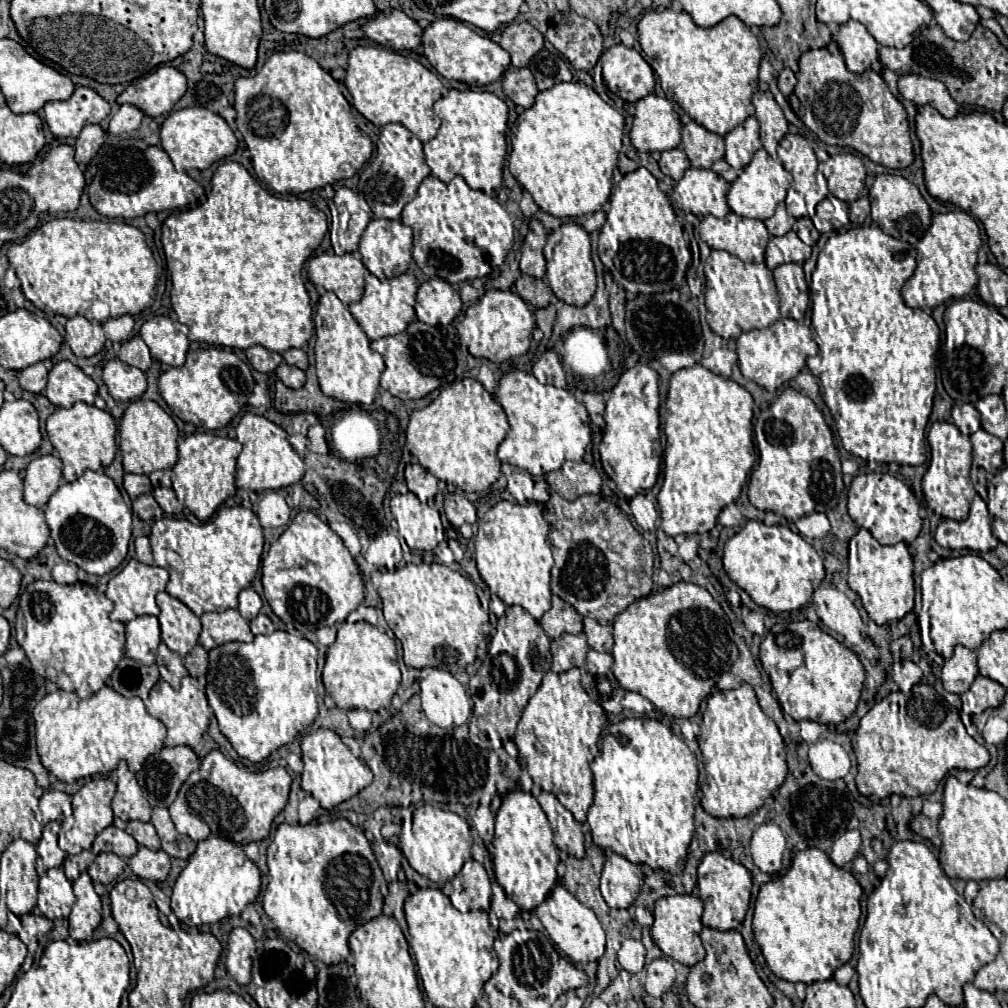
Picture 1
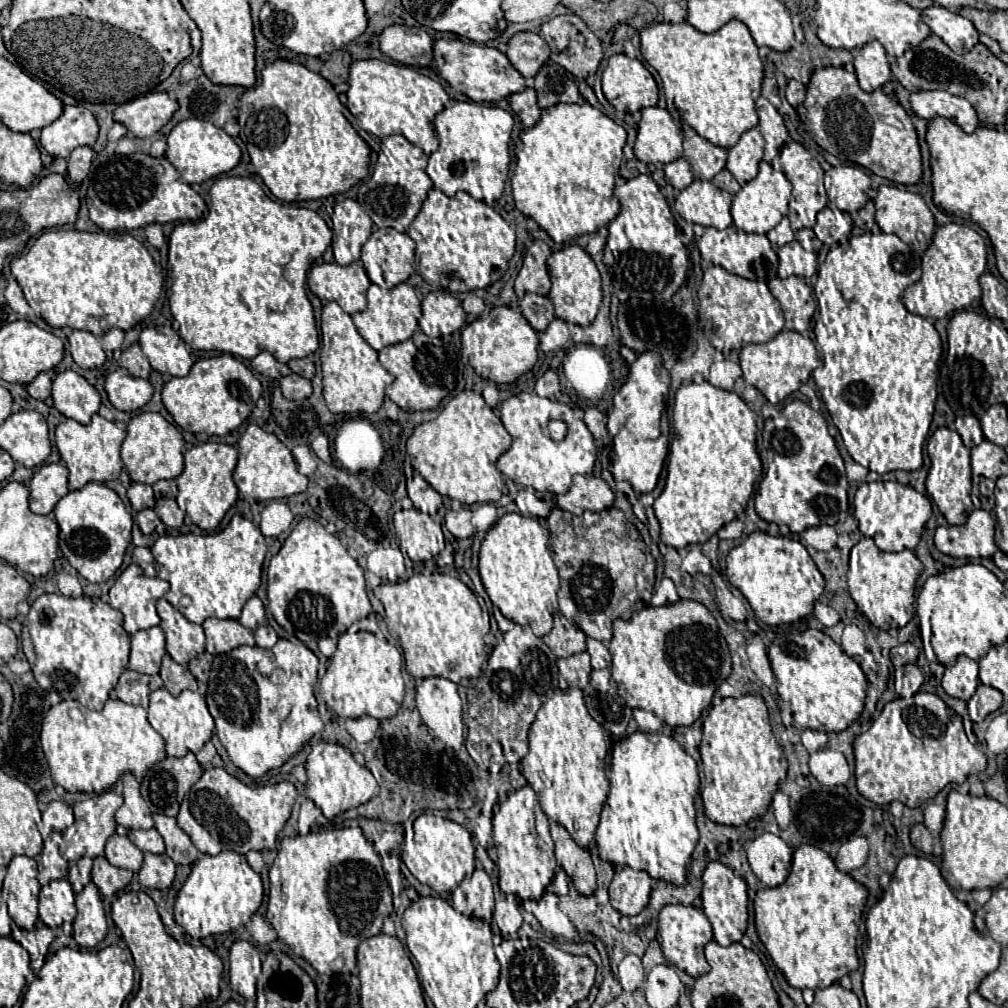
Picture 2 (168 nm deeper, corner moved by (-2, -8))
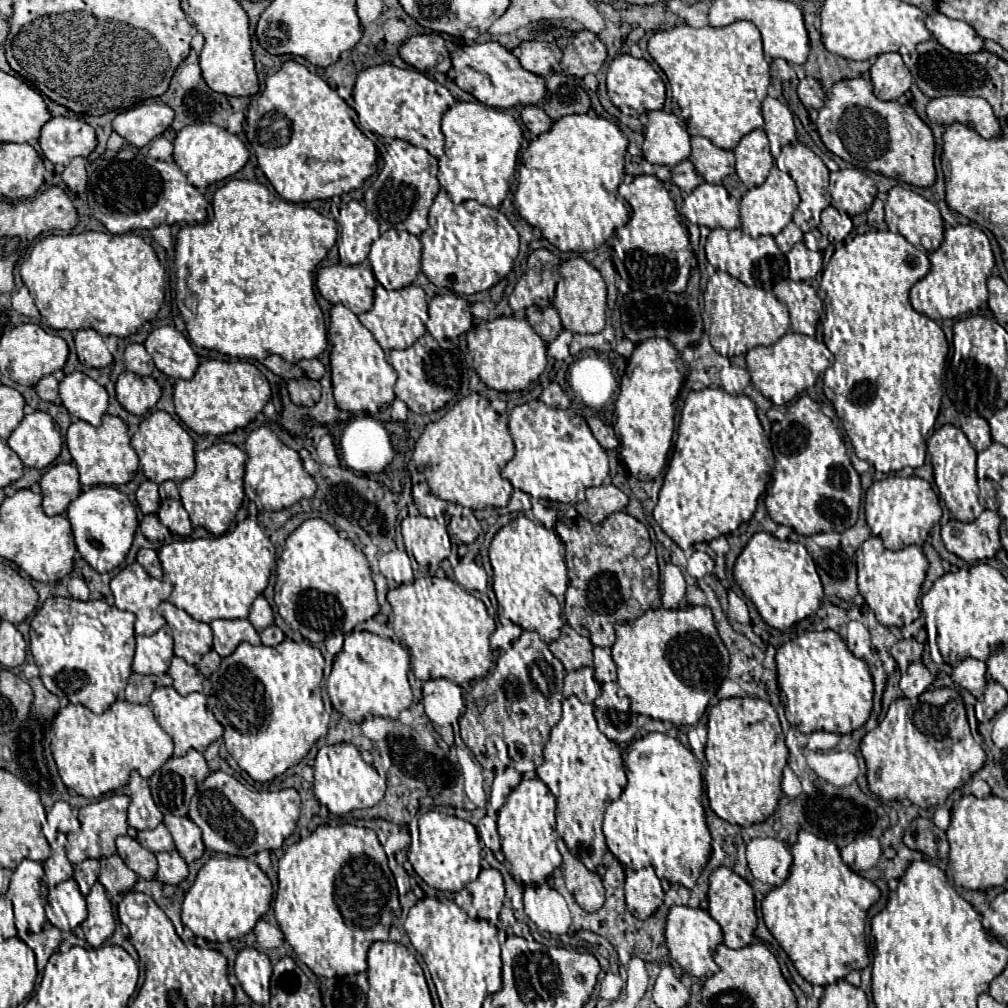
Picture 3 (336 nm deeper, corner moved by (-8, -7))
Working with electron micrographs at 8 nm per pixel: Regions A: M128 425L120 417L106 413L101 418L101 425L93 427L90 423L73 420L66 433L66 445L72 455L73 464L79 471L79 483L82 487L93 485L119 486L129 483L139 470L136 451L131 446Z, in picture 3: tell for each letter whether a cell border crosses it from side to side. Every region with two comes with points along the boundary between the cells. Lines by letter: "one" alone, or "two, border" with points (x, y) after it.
A: one

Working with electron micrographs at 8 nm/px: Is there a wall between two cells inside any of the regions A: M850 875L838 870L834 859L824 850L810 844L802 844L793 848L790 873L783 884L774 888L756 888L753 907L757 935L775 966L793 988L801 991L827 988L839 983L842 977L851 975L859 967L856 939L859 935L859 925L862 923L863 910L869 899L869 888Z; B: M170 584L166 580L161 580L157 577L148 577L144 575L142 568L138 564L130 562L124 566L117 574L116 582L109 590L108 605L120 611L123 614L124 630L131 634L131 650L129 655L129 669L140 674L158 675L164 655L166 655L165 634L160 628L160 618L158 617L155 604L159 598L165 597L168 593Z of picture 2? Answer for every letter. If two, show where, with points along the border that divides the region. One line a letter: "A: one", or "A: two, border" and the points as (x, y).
A: one
B: two, border (158, 625), (139, 629), (131, 634)

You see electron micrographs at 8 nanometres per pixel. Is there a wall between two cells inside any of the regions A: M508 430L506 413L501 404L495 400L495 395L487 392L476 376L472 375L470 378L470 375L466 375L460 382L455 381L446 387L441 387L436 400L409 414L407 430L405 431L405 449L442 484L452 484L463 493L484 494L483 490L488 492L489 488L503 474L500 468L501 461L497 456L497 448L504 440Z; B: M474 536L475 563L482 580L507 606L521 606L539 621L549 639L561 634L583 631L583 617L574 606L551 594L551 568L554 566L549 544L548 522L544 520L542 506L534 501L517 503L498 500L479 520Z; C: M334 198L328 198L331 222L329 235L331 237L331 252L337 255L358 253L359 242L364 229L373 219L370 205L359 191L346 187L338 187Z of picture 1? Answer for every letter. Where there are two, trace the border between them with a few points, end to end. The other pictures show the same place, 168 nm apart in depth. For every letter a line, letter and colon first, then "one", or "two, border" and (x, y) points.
A: one
B: two, border (553, 595), (550, 598), (550, 606), (539, 620)
C: one

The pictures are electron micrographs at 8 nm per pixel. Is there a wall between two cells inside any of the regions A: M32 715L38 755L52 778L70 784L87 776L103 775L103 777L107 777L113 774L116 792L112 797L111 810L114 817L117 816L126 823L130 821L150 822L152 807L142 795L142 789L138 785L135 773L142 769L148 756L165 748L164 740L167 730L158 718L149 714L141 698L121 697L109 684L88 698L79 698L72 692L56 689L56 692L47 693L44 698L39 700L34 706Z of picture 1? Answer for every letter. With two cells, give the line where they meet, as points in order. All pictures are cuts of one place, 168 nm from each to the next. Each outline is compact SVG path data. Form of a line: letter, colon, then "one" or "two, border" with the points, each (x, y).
A: two, border (134, 773), (122, 759), (115, 767), (113, 774)

